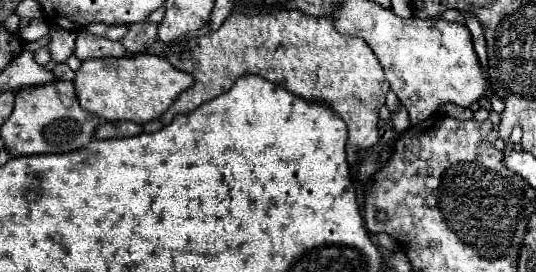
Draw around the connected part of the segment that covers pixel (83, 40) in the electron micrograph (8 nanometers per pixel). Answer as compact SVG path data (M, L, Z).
M86 29L76 33L76 51L74 51L74 55L80 61L94 59L94 57L122 57L124 53L126 53L126 49L120 41L116 43L116 41L94 37Z

